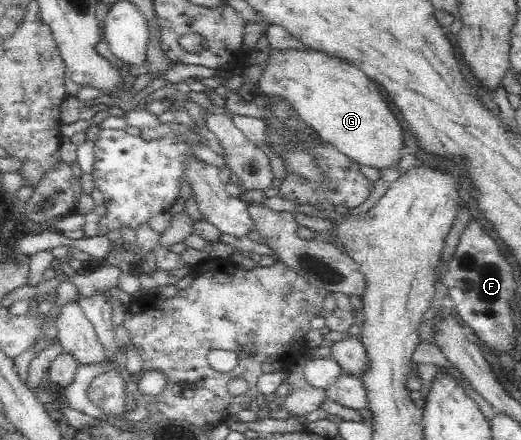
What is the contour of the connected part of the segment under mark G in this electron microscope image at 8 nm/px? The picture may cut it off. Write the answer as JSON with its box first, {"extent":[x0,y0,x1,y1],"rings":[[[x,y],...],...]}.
{"extent":[258,49,404,171],"rings":[[[297,49],[275,50],[271,53],[269,61],[265,61],[265,73],[258,84],[260,90],[266,95],[275,95],[289,102],[292,109],[300,118],[311,126],[320,138],[335,146],[343,155],[352,159],[356,164],[369,165],[381,171],[385,168],[396,167],[402,159],[404,148],[403,128],[395,114],[387,105],[385,99],[375,83],[367,79],[357,67],[351,67],[343,60],[327,55],[320,51],[297,51]]]}

